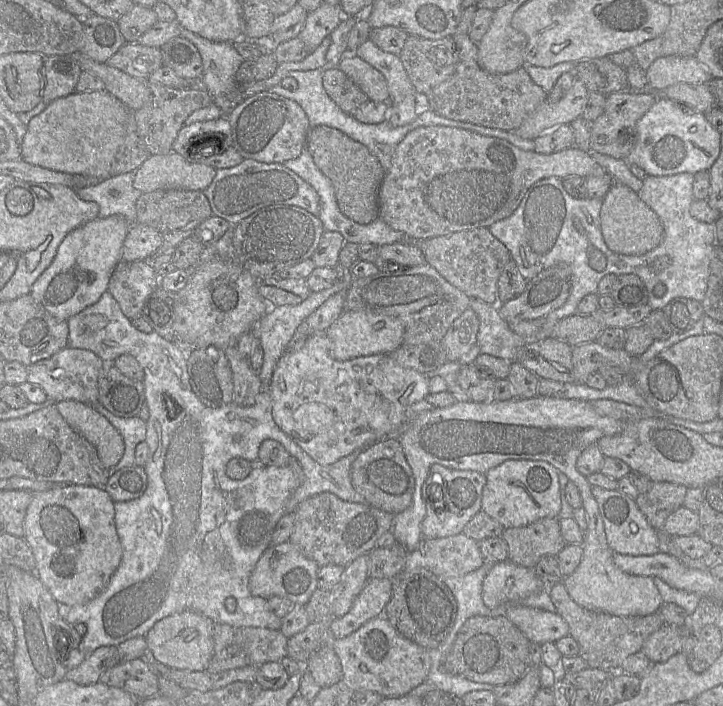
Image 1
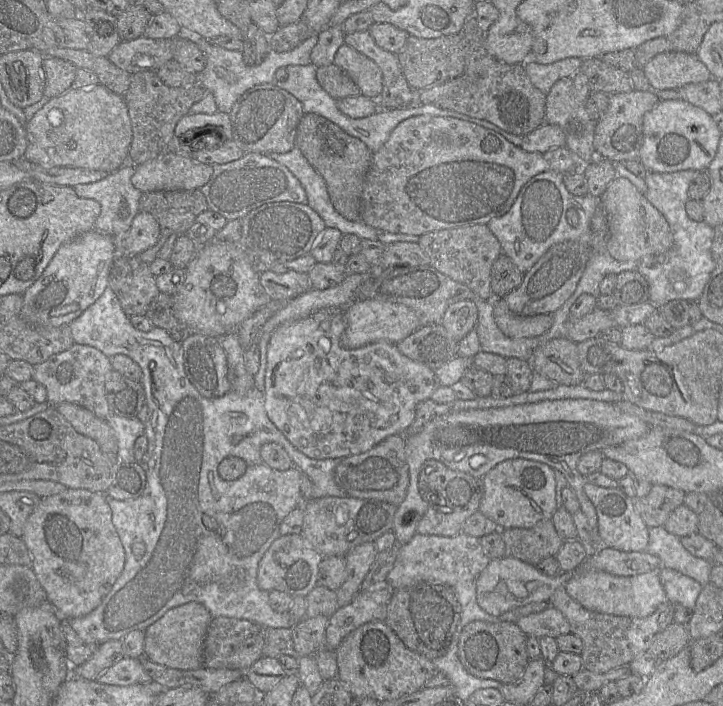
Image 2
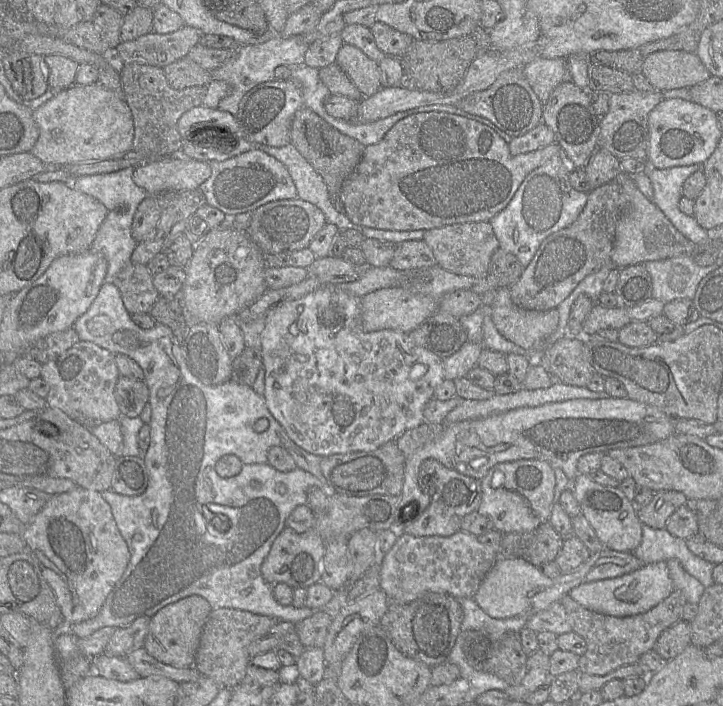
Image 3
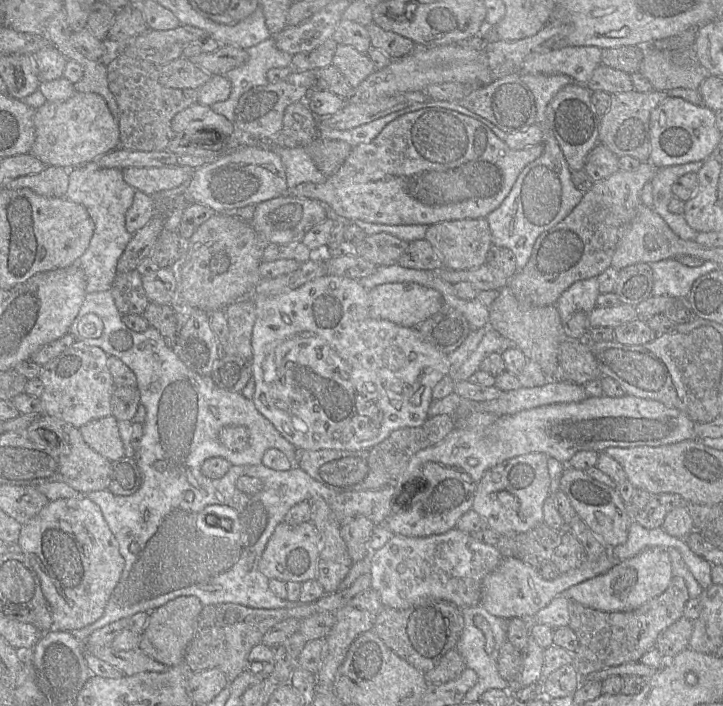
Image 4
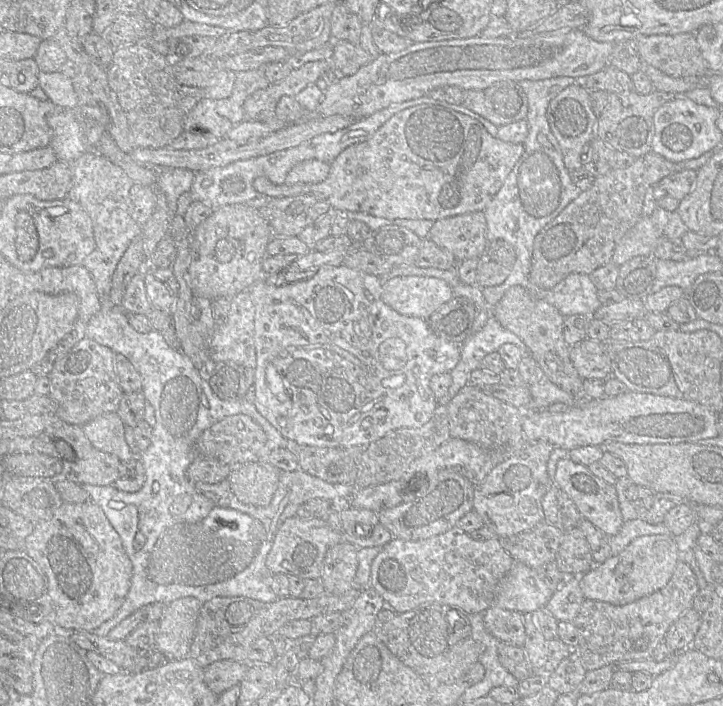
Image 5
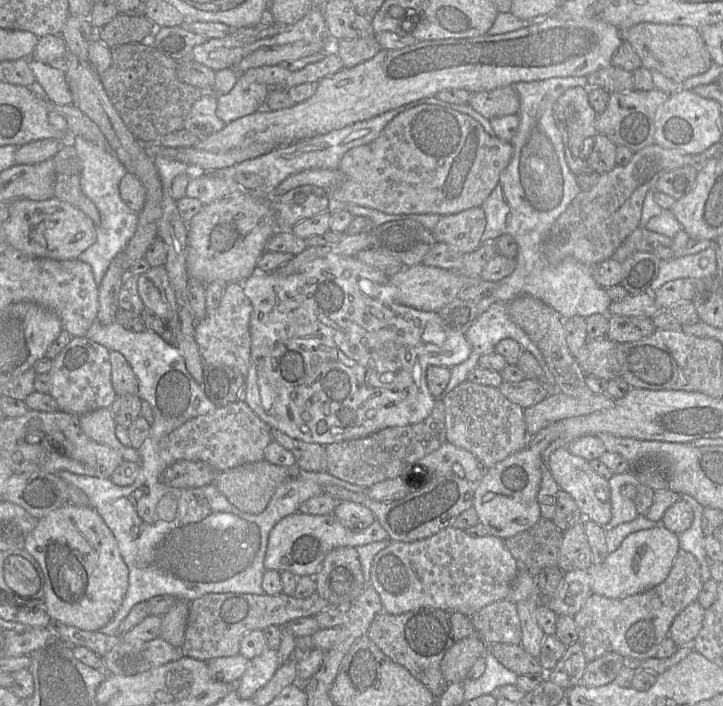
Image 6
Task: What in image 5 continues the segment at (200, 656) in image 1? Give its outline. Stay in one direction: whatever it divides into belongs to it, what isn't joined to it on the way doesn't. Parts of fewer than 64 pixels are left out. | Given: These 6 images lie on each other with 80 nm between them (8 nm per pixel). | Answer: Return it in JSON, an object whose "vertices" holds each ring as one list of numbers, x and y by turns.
{"vertices":[[183,597,166,605,157,622,153,649,167,660,187,657,192,644,202,603,195,597]]}

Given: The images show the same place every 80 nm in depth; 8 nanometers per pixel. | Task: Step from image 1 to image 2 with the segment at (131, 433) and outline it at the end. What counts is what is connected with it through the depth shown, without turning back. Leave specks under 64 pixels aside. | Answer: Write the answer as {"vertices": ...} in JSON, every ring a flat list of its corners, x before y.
{"vertices":[[110,415,106,422,113,429,117,440,118,451,114,463,122,464,135,461,134,444,136,439,144,434,145,424,137,416,126,418]]}

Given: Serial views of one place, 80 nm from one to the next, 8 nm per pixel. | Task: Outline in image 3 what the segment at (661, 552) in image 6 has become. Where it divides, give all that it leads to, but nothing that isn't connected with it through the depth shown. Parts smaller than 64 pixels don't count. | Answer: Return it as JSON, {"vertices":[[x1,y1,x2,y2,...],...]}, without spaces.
{"vertices":[[666,561,645,564,628,574,580,584,568,595,581,606,602,614,623,617,642,614,666,599,674,590]]}

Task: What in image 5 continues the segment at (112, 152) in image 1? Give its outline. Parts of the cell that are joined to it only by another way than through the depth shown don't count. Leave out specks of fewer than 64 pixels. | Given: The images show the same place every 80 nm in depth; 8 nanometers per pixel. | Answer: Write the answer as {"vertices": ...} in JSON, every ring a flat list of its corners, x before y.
{"vertices":[[79,106,79,108,65,108,47,117,47,124,52,130,50,147,57,160,72,164,82,154,96,146,104,133,107,133,109,116,101,106]]}

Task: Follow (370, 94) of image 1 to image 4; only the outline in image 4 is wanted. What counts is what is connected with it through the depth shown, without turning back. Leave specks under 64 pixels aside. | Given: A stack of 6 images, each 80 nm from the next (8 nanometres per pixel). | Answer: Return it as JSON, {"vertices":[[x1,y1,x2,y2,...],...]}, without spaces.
{"vertices":[[338,44,332,65,344,75,353,89,376,71,368,54,360,53,351,45,345,44]]}

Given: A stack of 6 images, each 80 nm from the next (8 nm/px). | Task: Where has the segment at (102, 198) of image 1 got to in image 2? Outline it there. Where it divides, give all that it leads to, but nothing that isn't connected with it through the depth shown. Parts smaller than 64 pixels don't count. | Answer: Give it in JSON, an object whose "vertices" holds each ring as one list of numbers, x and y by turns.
{"vertices":[[127,162,103,179,73,187,79,197,93,199,100,204,101,211,96,219,94,229,109,235,113,239,116,257,125,256,124,241,135,216,139,212,139,199,143,194,143,192,136,189,131,182,131,178,135,173,135,166,136,165]]}

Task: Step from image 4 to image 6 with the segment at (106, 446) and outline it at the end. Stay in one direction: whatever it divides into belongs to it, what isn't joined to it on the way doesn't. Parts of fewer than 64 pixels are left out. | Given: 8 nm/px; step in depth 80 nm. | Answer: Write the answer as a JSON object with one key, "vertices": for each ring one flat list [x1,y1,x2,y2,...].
{"vertices":[[99,408,79,417,79,424,83,432,97,443,107,445,117,450,125,461,140,463,137,449,125,447,116,437,115,422,109,408]]}

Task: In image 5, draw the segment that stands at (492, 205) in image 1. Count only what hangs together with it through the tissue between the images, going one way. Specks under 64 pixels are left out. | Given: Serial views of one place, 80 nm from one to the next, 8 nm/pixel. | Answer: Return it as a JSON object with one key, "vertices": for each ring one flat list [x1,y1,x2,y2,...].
{"vertices":[[439,104,414,106,391,117,366,142,351,145,331,163,327,179,320,183,277,185,266,177,257,177,253,187,270,198,310,194,325,199,339,213,364,212,395,219,439,219,484,211,505,179,523,155,523,144,504,142,489,134,477,120]]}

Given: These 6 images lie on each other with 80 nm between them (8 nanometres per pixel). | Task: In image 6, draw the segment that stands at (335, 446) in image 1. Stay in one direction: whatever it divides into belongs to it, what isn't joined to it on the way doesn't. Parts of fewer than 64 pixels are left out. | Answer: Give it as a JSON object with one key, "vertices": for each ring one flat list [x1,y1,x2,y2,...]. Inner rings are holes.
{"vertices":[[329,254,305,264,298,272,288,276,255,270,243,281,242,286,253,308,250,317,250,367,244,384,245,402,271,429,280,430,289,437,303,442,317,443,325,447,337,442,363,438,385,428,422,422,431,414,436,400,427,386,427,368,452,368,467,360,471,353,471,346,464,333,450,328,436,311,417,310,398,303,392,294,389,277,380,270,360,262,355,256],[320,421,327,423,327,431,322,435,317,433,317,424]]}

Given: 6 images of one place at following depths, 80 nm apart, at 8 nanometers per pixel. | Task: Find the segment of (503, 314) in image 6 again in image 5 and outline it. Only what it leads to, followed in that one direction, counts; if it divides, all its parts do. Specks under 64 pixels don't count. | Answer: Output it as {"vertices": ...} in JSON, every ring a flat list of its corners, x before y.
{"vertices":[[492,315,480,331,470,334,461,344,461,357,450,371,452,383,446,397,454,397,460,389,469,384,471,373,479,368,482,359,492,352,497,352,505,343,514,344,528,354,524,342,516,334,504,328]]}

